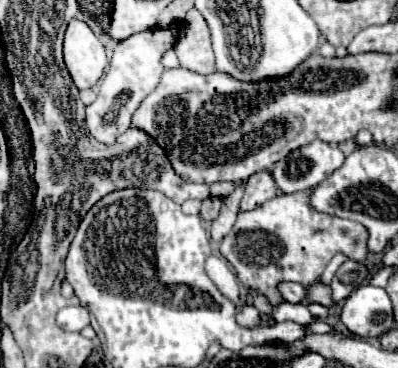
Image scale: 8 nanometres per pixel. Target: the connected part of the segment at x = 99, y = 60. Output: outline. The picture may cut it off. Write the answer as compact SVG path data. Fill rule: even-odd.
M73 19L65 31L65 65L77 85L77 89L91 89L101 79L109 59L103 43L91 31L91 27L79 19Z

